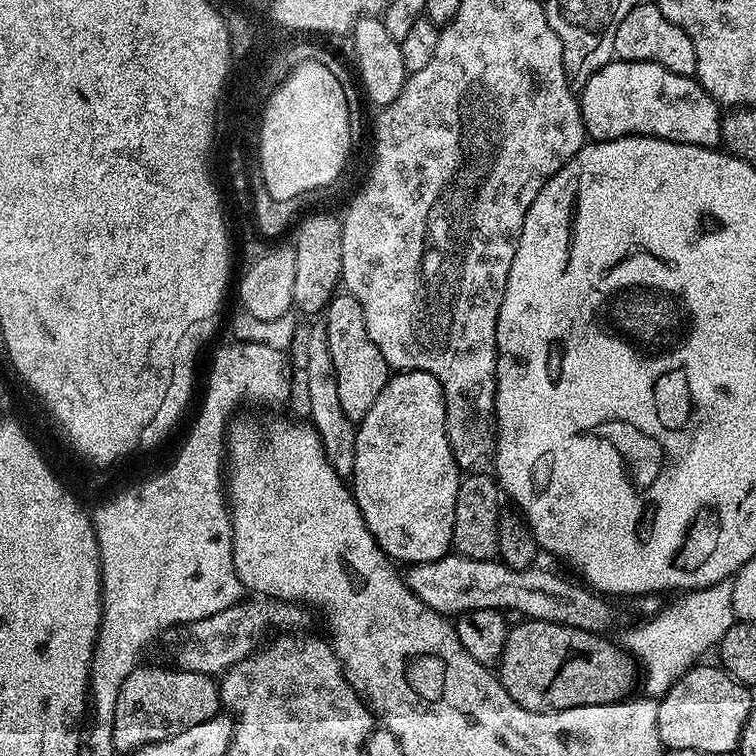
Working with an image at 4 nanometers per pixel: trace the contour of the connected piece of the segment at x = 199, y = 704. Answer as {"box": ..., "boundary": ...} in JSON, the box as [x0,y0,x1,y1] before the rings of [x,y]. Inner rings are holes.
{"box":[114,666,221,753],"boundary":[[[141,666],[129,674],[126,682],[122,682],[122,690],[118,690],[118,702],[114,706],[114,746],[117,753],[135,753],[144,744],[153,744],[174,734],[182,734],[182,730],[190,730],[190,726],[198,726],[198,722],[206,722],[221,711],[220,689],[213,677],[203,676],[201,672],[187,672],[179,666],[171,667]]]}

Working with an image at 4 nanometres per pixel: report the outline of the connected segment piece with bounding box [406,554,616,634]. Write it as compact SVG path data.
M449 554L434 562L411 565L407 569L406 579L410 591L422 598L426 606L449 618L470 610L498 608L509 613L521 612L519 615L529 620L554 622L587 632L611 633L611 628L616 624L616 608L611 599L583 583L575 584L556 572L547 572L540 567L511 568L496 558L475 560L459 554Z

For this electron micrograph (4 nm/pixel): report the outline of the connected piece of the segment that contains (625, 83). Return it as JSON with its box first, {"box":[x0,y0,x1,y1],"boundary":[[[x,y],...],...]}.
{"box":[579,58,721,148],"boundary":[[[613,58],[586,86],[579,89],[580,113],[585,133],[593,141],[623,136],[656,136],[703,148],[721,147],[721,105],[705,92],[700,81],[666,70],[654,62],[630,62]]]}

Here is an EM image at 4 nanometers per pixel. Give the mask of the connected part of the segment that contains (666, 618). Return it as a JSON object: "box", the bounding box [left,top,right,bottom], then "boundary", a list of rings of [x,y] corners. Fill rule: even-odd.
{"box":[622,580,736,698],"boundary":[[[723,580],[710,587],[691,589],[682,598],[667,604],[649,617],[645,624],[624,632],[622,647],[642,673],[642,692],[649,698],[659,698],[682,678],[708,651],[719,645],[721,638],[736,623],[732,606],[733,581]]]}

